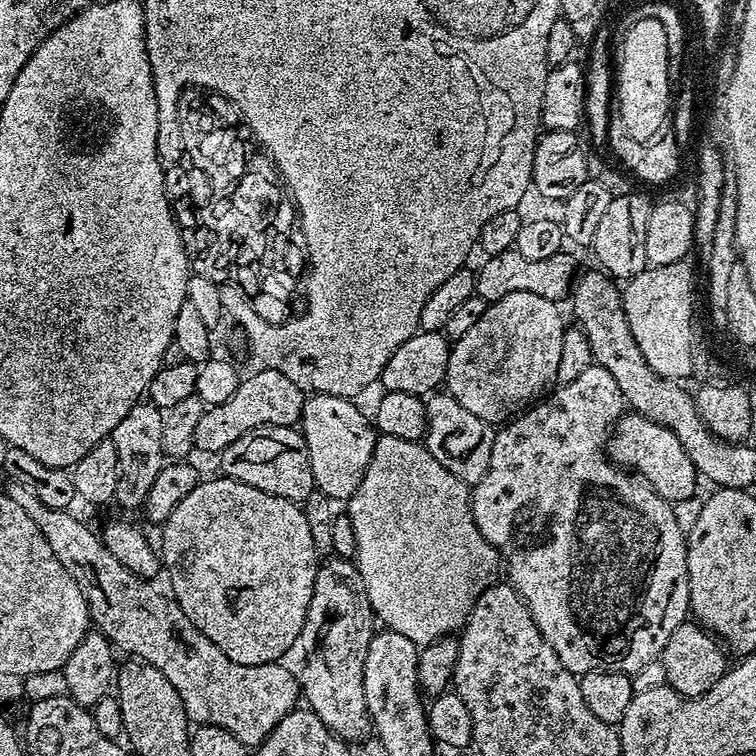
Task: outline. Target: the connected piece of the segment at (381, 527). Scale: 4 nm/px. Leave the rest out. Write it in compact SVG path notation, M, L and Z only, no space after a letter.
M387 438L386 446L388 460L375 458L370 462L361 485L346 504L356 539L354 563L366 586L375 619L379 623L381 620L387 631L402 634L410 642L423 646L451 637L463 625L476 599L493 583L492 575L499 564L501 567L502 556L482 538L472 520L469 485L454 478L442 462L434 462L423 443Z

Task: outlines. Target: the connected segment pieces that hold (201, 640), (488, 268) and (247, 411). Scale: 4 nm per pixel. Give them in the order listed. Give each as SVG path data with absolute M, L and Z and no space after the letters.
M9 483L6 491L8 497L34 518L34 526L38 526L42 538L50 542L54 558L62 562L62 570L78 582L78 590L82 590L82 598L88 603L91 623L111 642L113 649L128 652L124 654L162 670L174 690L178 690L178 698L182 698L182 706L193 725L218 726L234 734L238 742L257 746L297 707L302 693L295 671L283 668L280 662L246 666L226 658L226 654L186 618L175 598L163 596L152 585L155 583L135 576L122 566L122 562L106 550L99 535L75 516L75 511L46 506L21 484Z
M514 250L487 257L483 262L485 264L476 272L475 295L489 302L501 300L506 298L506 294L515 292L538 294L538 298L560 302L563 296L565 299L571 293L578 276L576 260L568 253L568 250L561 250L551 258L542 258L539 262L534 262L530 258L522 258L522 254Z
M261 367L253 376L245 375L240 381L238 390L234 390L234 398L226 398L226 402L205 407L202 419L194 430L195 451L219 454L230 446L230 442L238 442L242 434L262 426L299 425L306 399L304 389L294 386L286 374L278 374L278 370Z

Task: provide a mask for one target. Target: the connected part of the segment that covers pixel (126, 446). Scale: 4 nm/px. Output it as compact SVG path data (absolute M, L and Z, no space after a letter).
M141 402L131 408L112 431L111 439L118 450L119 480L115 491L115 503L124 508L143 507L149 496L150 487L166 463L162 440L163 411L151 402Z

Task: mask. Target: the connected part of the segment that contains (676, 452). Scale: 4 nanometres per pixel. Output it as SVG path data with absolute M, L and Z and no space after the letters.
M625 414L614 426L606 445L606 455L613 464L631 470L647 480L649 486L669 502L688 500L696 492L698 473L690 462L682 442L664 424L639 414Z

